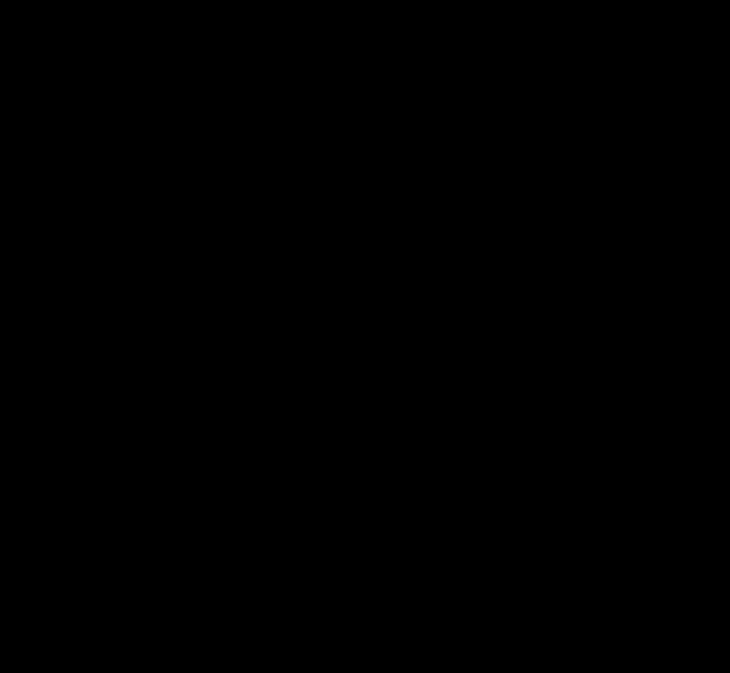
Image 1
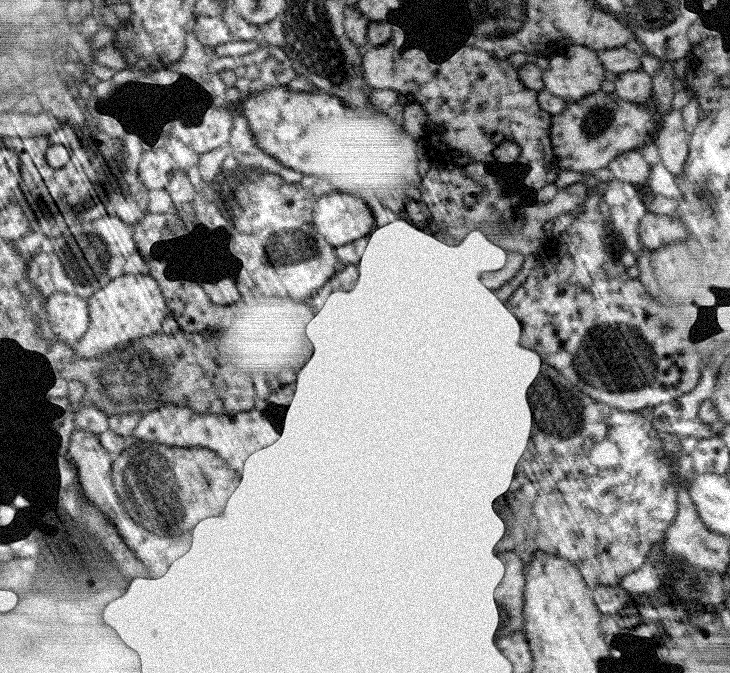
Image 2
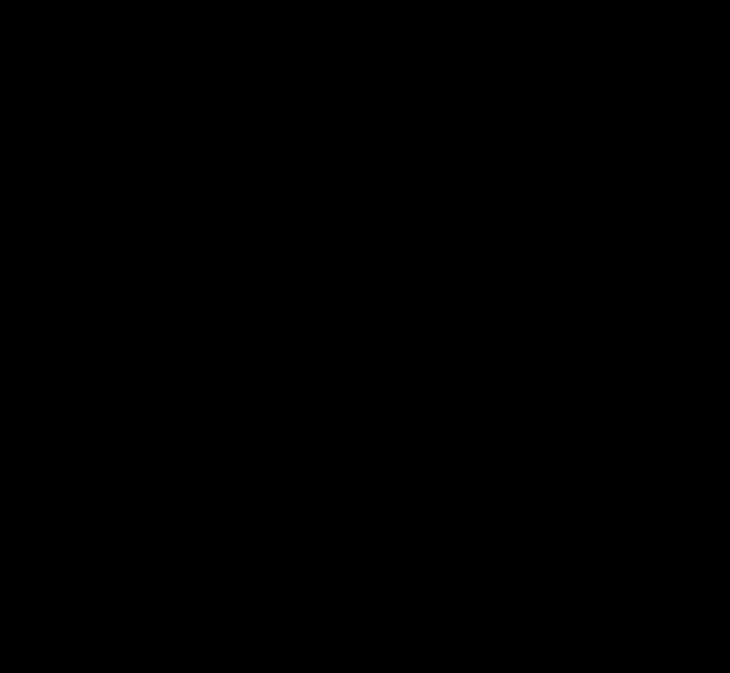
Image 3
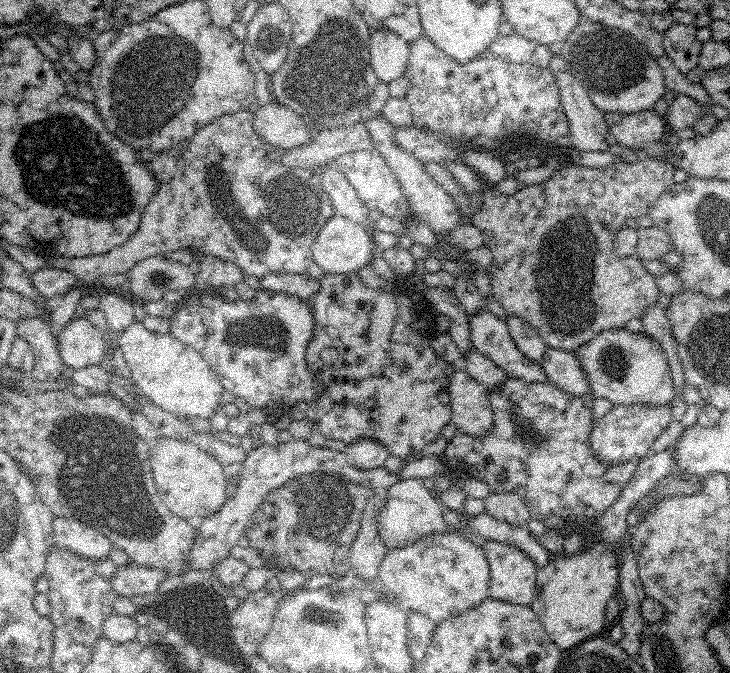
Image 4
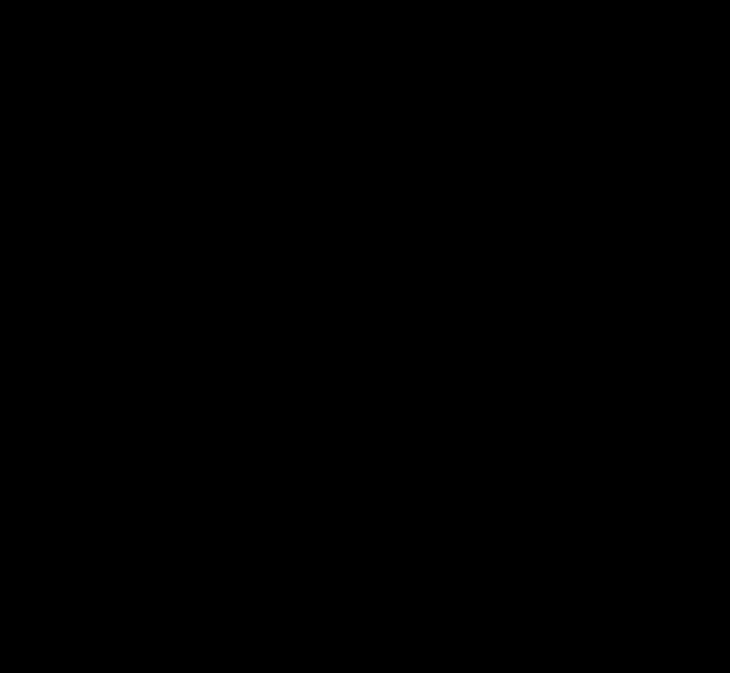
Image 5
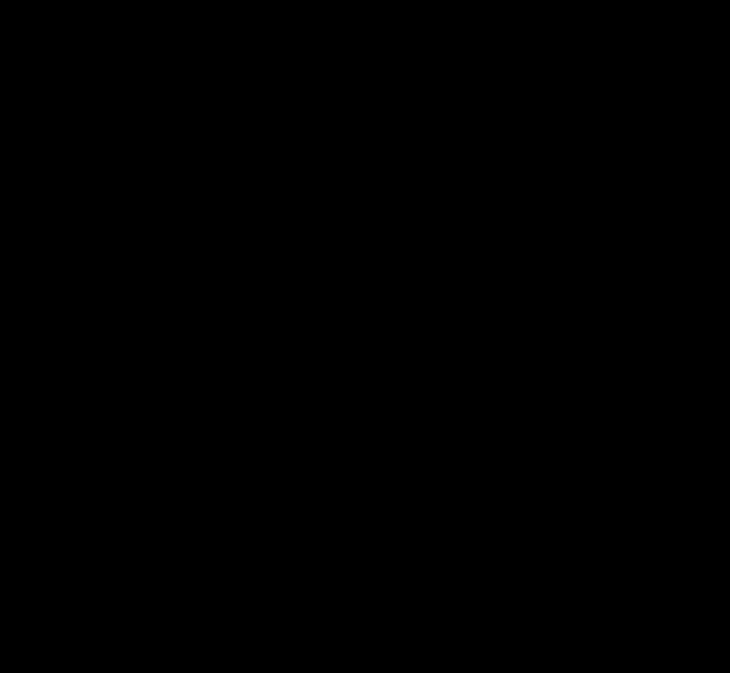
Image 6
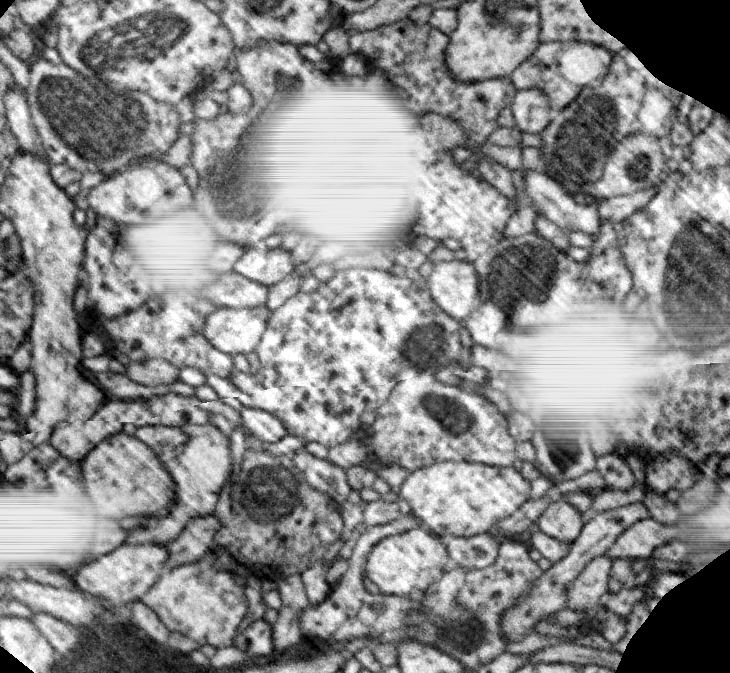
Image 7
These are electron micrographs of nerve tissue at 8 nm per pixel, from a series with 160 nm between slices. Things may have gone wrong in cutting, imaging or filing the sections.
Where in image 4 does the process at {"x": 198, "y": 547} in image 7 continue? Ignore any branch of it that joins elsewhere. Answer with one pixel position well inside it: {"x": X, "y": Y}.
{"x": 368, "y": 550}

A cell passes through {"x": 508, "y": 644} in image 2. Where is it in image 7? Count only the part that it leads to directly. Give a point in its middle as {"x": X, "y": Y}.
{"x": 52, "y": 244}

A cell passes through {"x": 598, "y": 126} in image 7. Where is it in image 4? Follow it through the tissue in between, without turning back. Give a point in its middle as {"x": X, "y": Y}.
{"x": 326, "y": 80}

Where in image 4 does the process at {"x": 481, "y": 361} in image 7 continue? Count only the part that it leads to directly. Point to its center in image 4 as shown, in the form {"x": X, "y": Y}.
{"x": 302, "y": 285}

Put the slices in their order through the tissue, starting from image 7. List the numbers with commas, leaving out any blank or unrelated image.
7, 4, 2

